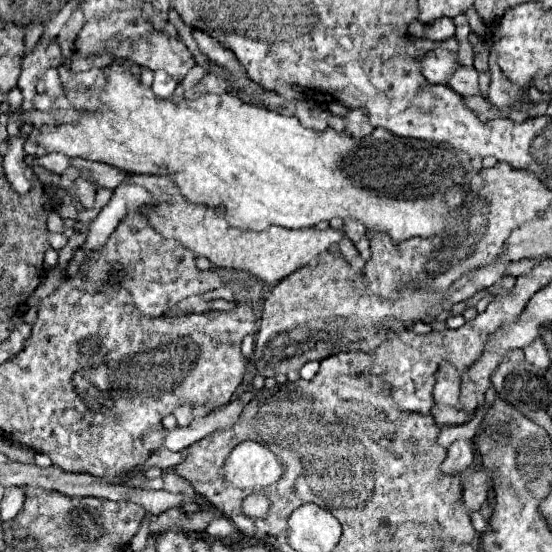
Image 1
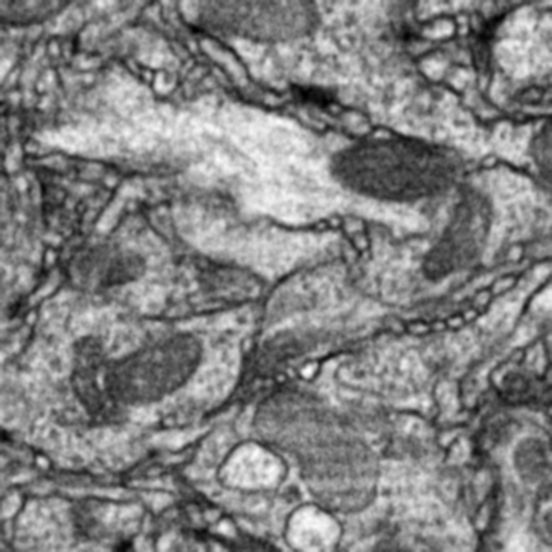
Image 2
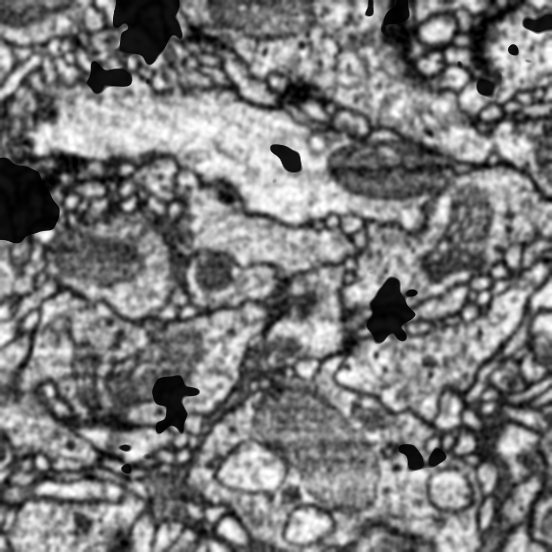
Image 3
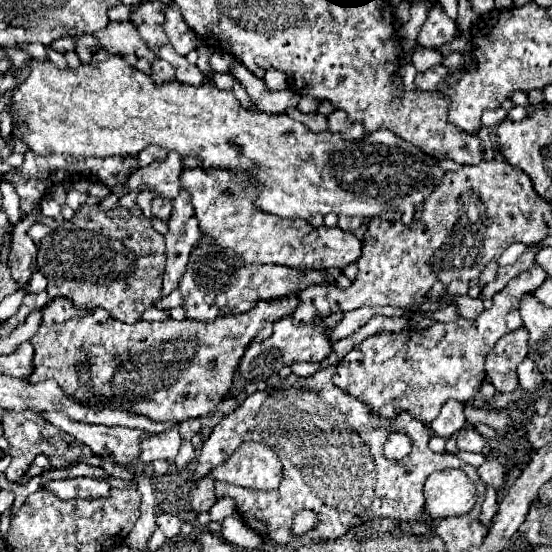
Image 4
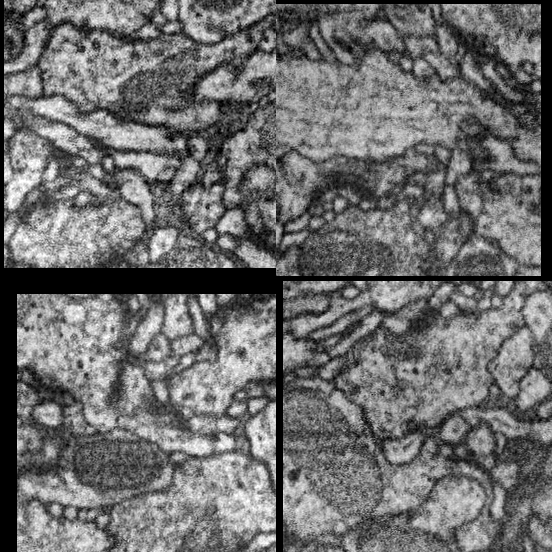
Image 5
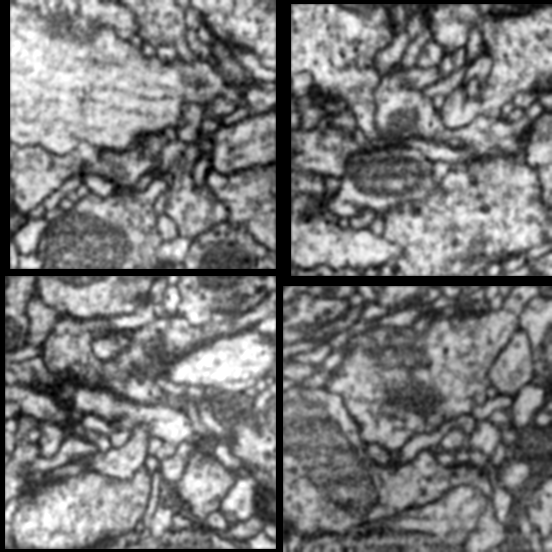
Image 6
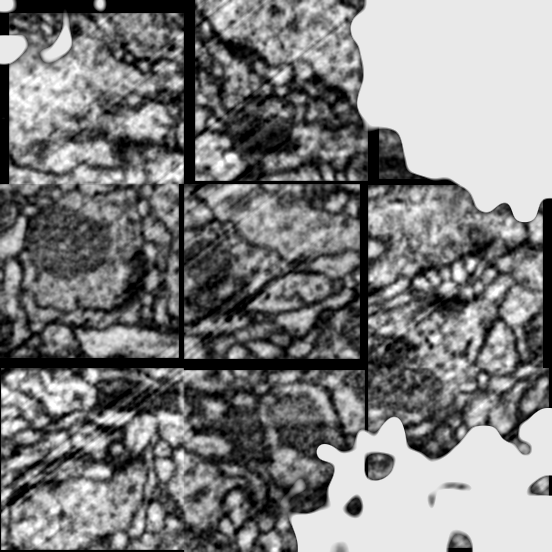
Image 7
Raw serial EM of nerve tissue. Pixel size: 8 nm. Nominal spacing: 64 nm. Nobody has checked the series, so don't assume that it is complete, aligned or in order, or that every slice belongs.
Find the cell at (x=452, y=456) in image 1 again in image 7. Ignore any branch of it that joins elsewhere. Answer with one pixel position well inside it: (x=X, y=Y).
(x=479, y=404)

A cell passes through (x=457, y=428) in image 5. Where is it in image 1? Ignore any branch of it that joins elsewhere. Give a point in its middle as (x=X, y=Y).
(x=448, y=380)

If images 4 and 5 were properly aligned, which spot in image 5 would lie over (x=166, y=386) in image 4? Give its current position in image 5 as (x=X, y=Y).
(x=169, y=102)

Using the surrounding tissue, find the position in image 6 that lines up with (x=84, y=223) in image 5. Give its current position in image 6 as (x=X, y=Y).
(x=85, y=503)

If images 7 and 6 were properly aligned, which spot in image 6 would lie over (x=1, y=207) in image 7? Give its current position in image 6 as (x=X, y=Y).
(x=15, y=210)

